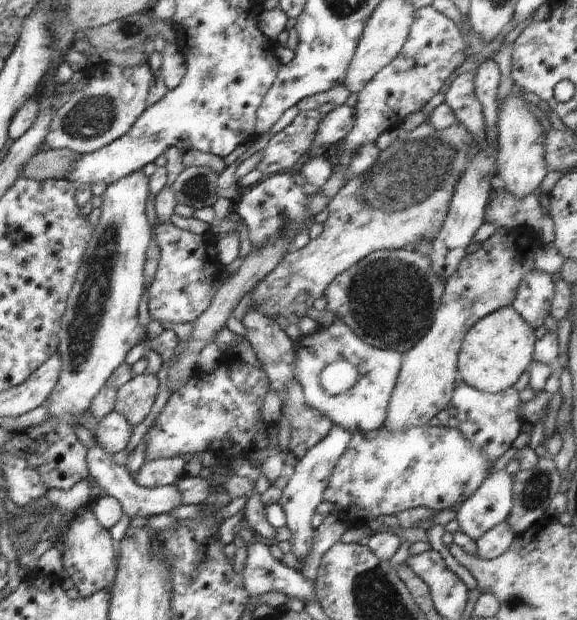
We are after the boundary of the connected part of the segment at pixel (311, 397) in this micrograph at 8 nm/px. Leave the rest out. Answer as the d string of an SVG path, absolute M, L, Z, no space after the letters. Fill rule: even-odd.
M336 318L324 329L318 327L315 333L301 335L295 353L295 379L302 385L305 405L313 411L319 411L323 417L331 419L333 425L343 427L343 431L351 435L377 431L383 427L387 417L387 407L391 393L399 378L403 354L391 349L378 349L367 345L361 337L357 337L347 323ZM345 360L357 368L358 381L351 389L330 395L321 386L321 372L331 363Z

